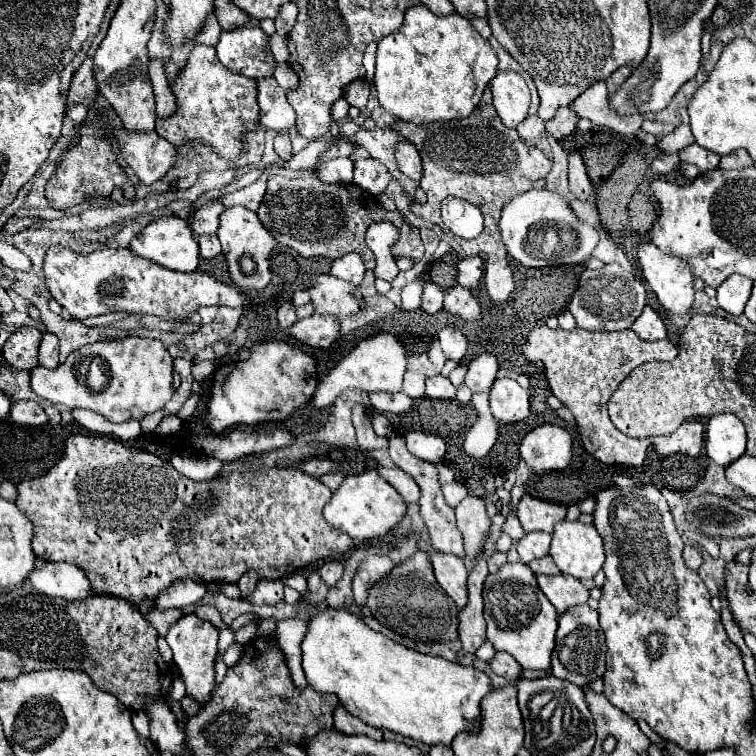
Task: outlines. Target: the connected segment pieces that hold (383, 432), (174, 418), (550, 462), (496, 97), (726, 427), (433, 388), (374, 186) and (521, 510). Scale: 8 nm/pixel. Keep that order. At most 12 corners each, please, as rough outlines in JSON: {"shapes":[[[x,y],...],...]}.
{"shapes":[[[373,416],[373,430],[377,436],[389,436],[391,424],[387,416]],[[177,414],[165,416],[157,432],[163,436],[181,430],[181,418]],[[539,424],[519,446],[535,474],[565,470],[571,436]],[[523,76],[491,80],[493,106],[507,128],[527,118],[531,100]],[[735,414],[709,420],[705,450],[729,466],[745,454],[745,426]],[[445,376],[427,378],[429,398],[455,398],[455,386]],[[375,158],[355,162],[353,182],[373,196],[391,182],[387,168]],[[533,496],[517,504],[525,532],[551,534],[567,506]]]}

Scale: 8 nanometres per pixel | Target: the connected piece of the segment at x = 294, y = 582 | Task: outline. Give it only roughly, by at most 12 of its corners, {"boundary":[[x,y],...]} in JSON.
{"boundary":[[301,574],[283,578],[285,586],[299,594],[307,590],[307,580]]}

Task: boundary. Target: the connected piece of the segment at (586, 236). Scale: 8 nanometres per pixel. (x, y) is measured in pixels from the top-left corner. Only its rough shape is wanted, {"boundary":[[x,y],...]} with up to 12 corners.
{"boundary":[[529,190],[501,210],[507,254],[527,268],[585,262],[597,230],[567,200]]}

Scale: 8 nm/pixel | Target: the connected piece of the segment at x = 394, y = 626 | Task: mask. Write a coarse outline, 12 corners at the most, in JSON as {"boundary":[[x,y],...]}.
{"boundary":[[415,552],[369,588],[367,608],[411,640],[457,638],[457,606]]}

